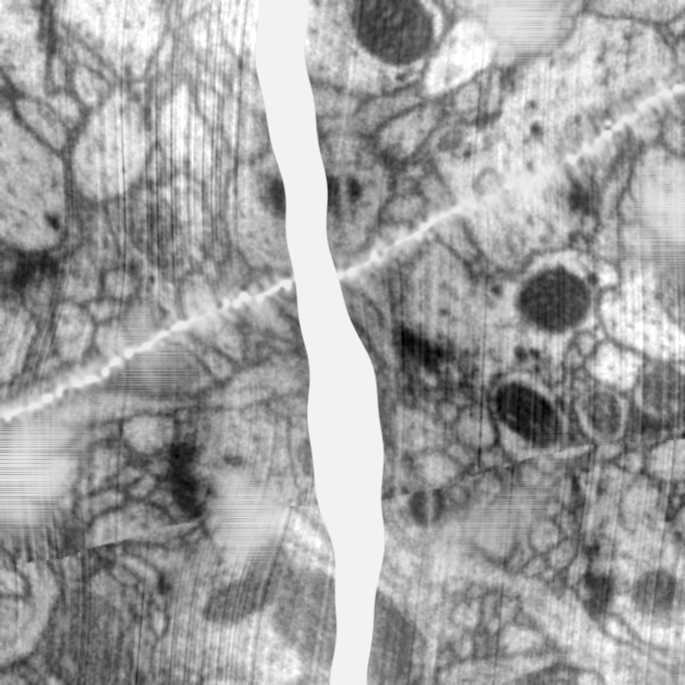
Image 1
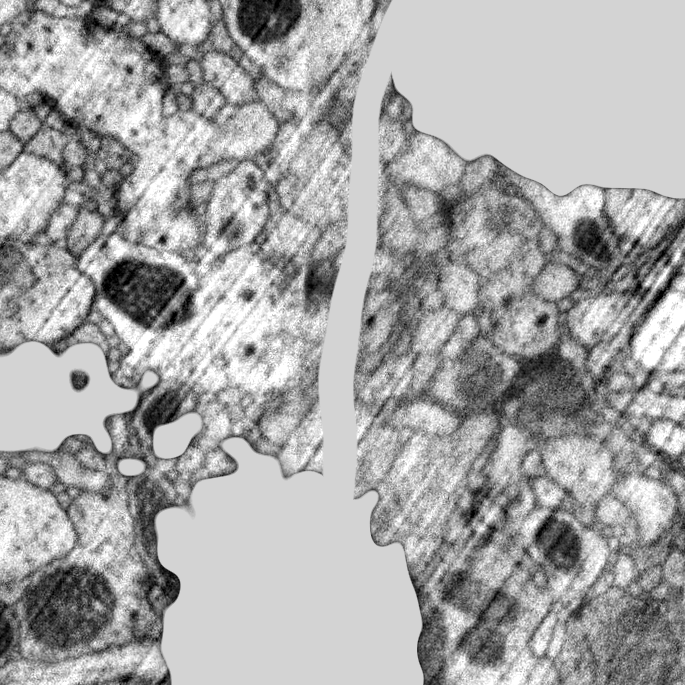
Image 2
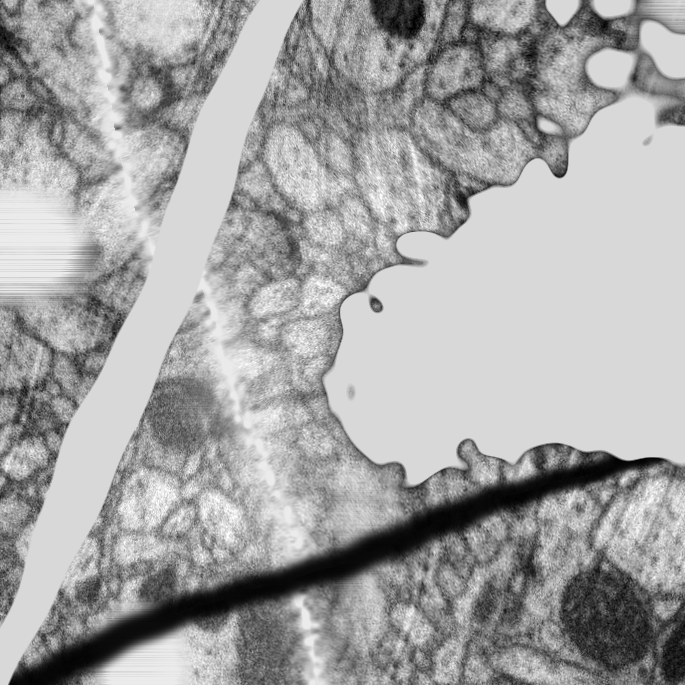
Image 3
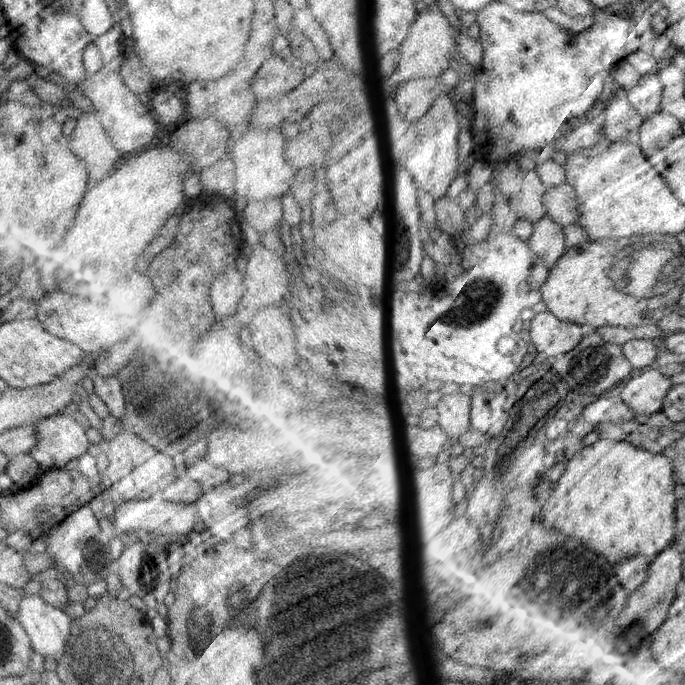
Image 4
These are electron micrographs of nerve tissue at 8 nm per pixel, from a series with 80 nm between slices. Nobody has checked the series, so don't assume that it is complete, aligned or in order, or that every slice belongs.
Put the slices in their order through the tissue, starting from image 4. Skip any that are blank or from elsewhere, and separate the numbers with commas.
4, 3, 2, 1

